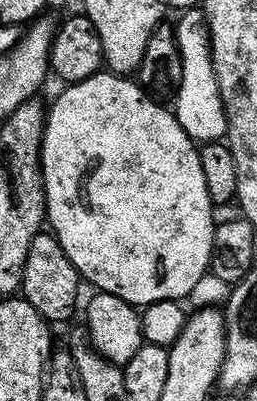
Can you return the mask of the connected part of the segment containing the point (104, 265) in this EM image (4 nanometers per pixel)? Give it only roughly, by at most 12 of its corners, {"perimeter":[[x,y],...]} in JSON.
{"perimeter":[[129,77],[49,103],[46,222],[95,291],[189,299],[216,207]]}

